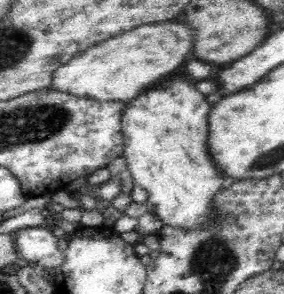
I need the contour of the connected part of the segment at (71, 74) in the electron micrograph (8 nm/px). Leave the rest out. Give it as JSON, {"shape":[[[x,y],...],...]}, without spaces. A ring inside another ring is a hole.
{"shape":[[[178,19],[139,26],[71,57],[52,72],[50,88],[79,98],[127,102],[183,64],[191,50],[191,35],[190,28]]]}

